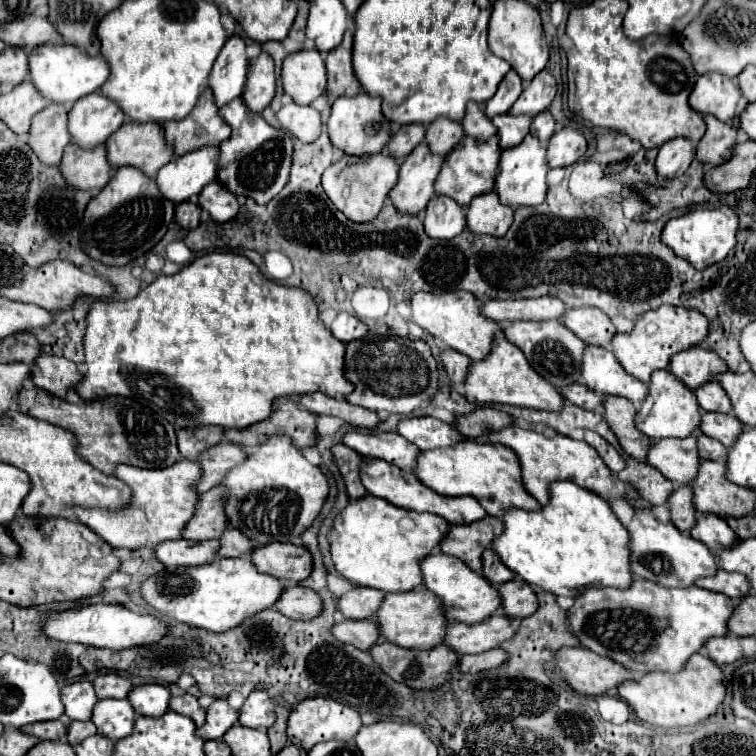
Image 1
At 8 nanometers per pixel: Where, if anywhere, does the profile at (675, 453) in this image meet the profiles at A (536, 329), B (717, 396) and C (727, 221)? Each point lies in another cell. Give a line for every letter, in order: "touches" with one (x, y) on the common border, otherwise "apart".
A: apart
B: apart
C: apart

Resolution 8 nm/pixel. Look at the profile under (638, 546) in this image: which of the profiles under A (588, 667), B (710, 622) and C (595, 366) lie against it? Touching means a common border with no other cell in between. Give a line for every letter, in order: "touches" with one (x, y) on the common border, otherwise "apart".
A: apart
B: touches (664, 585)
C: apart

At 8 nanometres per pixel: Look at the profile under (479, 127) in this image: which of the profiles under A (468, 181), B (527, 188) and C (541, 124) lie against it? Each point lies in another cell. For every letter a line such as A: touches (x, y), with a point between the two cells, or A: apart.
A: touches (479, 140)
B: apart
C: apart

